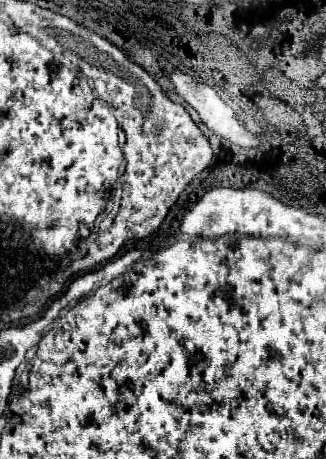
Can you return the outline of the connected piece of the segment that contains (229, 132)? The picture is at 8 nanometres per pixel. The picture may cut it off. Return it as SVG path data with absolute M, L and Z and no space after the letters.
M175 70L171 74L171 82L177 94L199 114L201 122L221 138L241 146L241 148L257 148L259 140L251 134L235 116L235 112L217 96L217 92L201 82L195 82L191 76Z

